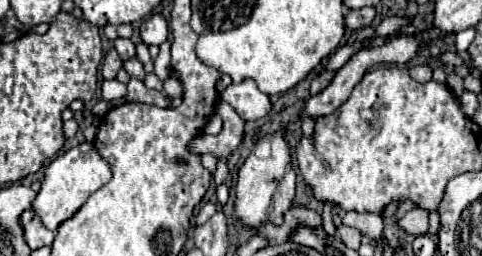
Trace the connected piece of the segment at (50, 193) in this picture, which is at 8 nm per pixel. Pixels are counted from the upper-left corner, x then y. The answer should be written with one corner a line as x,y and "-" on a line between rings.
81,143
63,155
55,157
49,167
45,169
45,179
41,183
41,191
37,193
33,201
33,211
41,217
43,225
51,231
55,231
63,221
71,219
85,201
103,185
111,181
111,169
107,161
97,153
93,143

